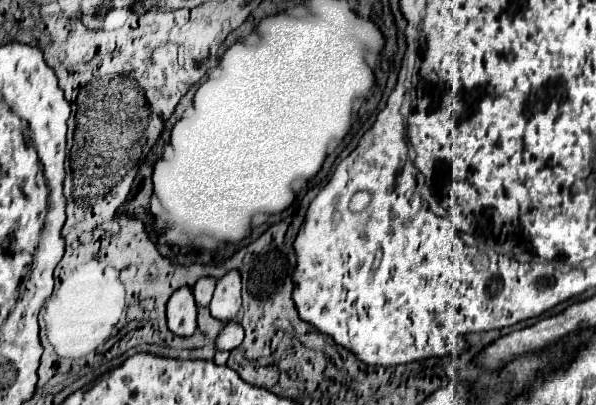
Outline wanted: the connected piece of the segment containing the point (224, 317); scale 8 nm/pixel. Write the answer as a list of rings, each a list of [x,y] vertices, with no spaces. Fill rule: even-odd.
[[[229,272],[217,282],[213,300],[209,304],[211,316],[221,322],[231,322],[241,310],[241,280],[239,272]]]

